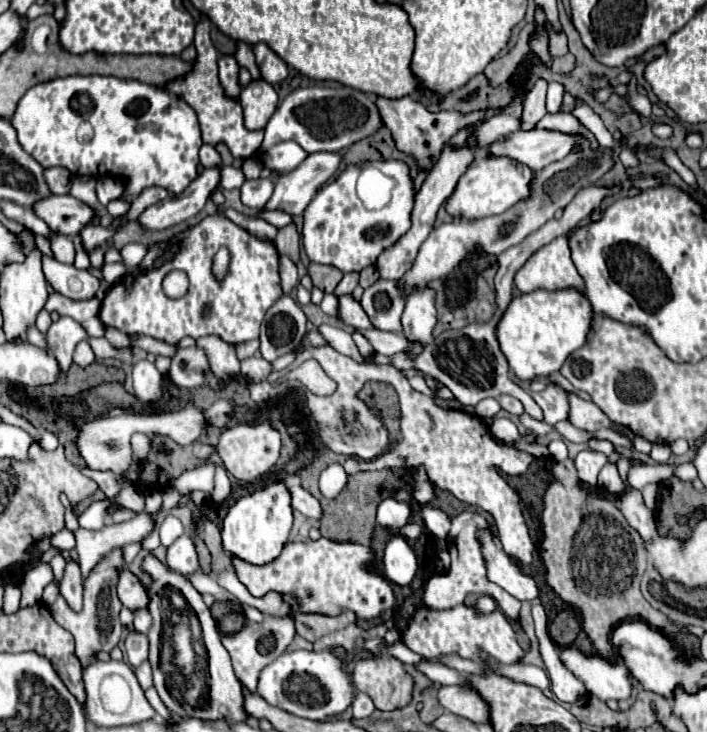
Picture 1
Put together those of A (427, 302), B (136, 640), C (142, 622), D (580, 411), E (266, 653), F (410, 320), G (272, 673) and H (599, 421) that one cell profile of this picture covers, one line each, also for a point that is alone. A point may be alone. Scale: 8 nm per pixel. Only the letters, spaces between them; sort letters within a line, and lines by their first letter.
A F
B
C
D H
E
G

